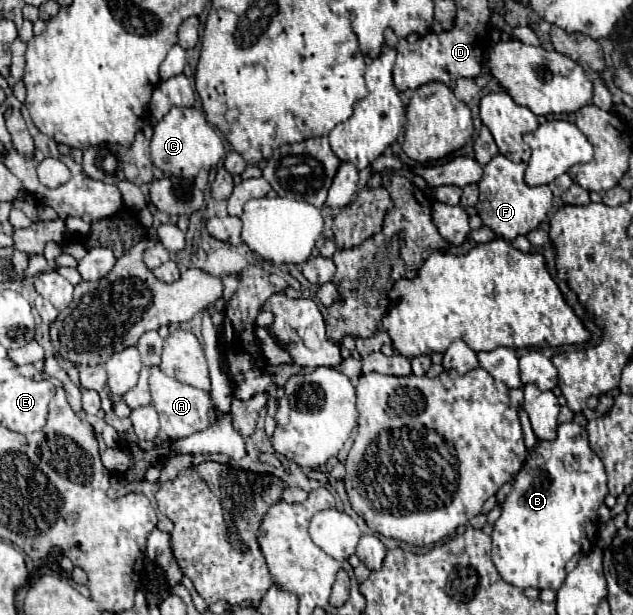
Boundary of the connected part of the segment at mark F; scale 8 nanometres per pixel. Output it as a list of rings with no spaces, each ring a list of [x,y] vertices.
[[[497,154],[483,172],[479,182],[479,202],[477,214],[483,220],[483,226],[491,228],[497,236],[513,242],[521,234],[529,234],[535,230],[547,216],[553,206],[553,194],[549,186],[527,186],[523,180],[527,164],[525,162],[511,162],[505,156]]]

